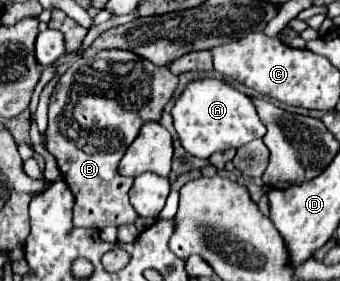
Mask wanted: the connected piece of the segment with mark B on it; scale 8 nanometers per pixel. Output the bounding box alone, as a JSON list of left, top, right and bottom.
[45,49,179,229]

